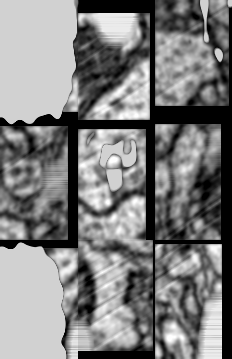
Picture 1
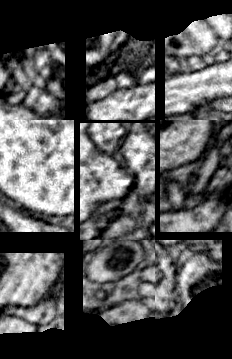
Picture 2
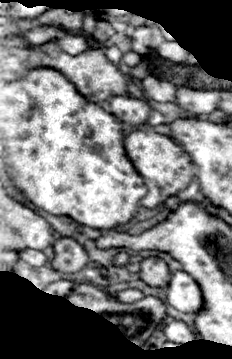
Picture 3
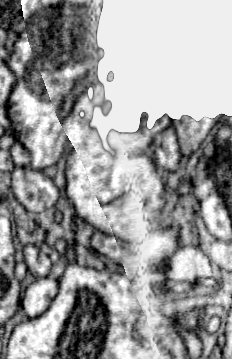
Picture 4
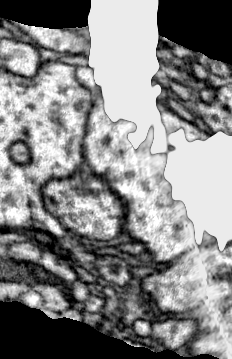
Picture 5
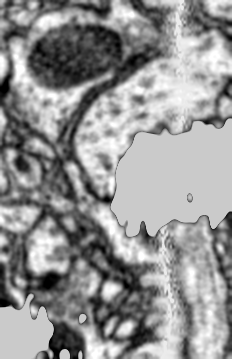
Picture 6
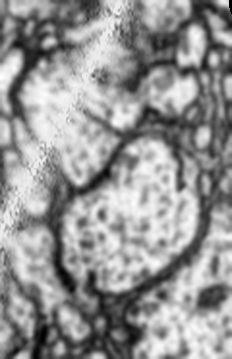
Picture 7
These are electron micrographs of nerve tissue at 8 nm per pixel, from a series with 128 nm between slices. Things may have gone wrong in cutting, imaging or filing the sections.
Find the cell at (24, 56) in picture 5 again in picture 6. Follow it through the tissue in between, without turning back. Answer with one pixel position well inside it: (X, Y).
(48, 250)

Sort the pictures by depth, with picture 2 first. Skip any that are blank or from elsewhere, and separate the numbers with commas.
2, 6, 1, 4, 3, 7, 5

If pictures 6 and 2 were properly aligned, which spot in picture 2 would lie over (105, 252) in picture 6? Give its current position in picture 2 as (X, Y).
(192, 170)

